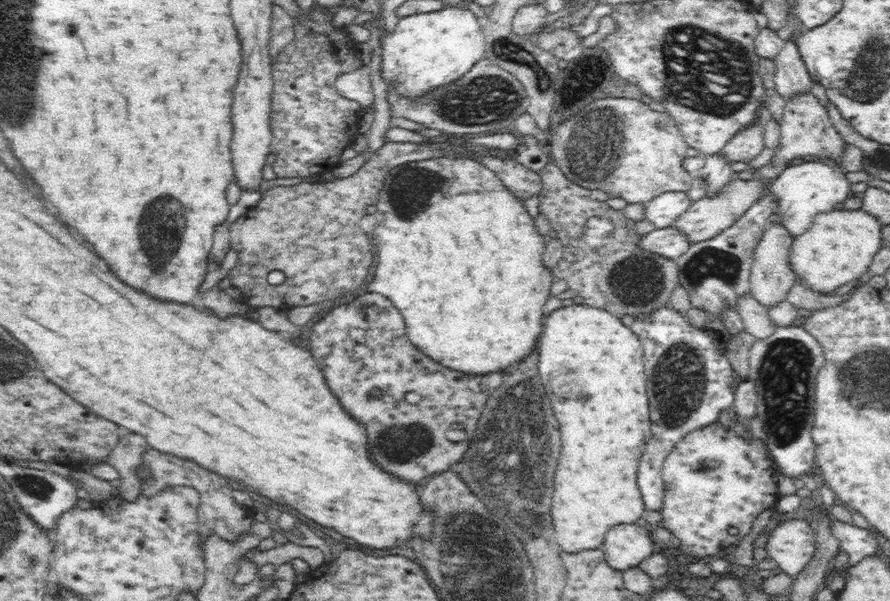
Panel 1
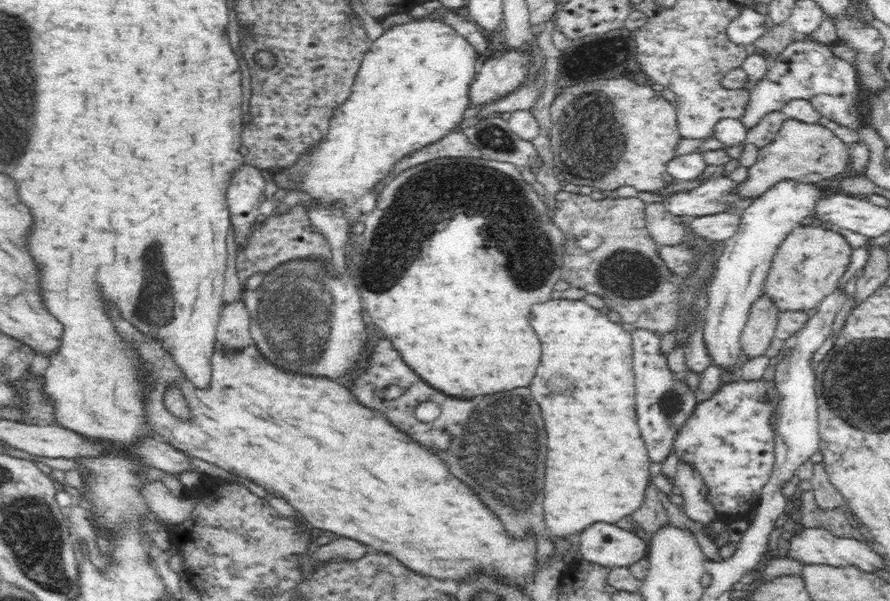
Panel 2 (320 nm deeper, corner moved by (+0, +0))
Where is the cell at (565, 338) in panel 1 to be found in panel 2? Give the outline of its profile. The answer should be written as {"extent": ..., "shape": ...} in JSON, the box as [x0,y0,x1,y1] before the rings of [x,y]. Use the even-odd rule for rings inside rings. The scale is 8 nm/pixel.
{"extent":[530,298,651,537],"shape":[[[566,298],[534,306],[530,324],[536,328],[542,344],[542,364],[536,370],[530,390],[542,408],[548,438],[543,516],[547,530],[552,537],[565,537],[579,534],[595,522],[612,524],[621,518],[630,518],[644,502],[651,463],[636,422],[631,329],[612,322],[608,315],[588,306],[584,300]]]}

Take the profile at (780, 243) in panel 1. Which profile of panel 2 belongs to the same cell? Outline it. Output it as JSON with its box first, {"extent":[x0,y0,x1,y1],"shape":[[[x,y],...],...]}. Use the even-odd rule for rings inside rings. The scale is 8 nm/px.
{"extent":[741,294,779,359],"shape":[[[764,294],[752,304],[746,327],[741,334],[741,350],[745,358],[752,359],[766,354],[775,339],[779,312],[772,299]]]}

